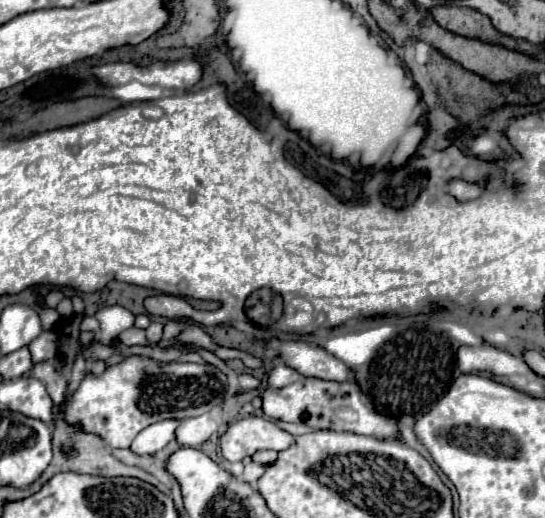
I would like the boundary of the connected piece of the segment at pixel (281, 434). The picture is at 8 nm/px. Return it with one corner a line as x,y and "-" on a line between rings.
248,416
224,428
220,436
220,448
226,460
238,462
254,454
254,450
284,450
286,446
290,446
292,438
292,434
276,428
272,422

